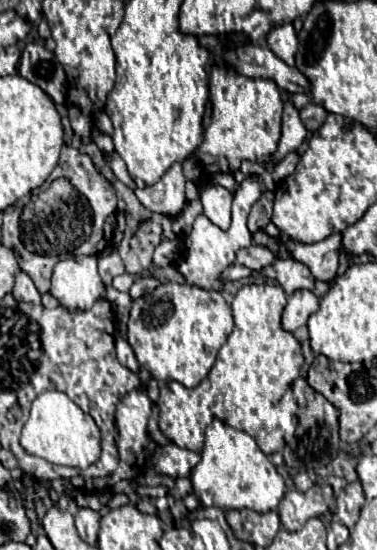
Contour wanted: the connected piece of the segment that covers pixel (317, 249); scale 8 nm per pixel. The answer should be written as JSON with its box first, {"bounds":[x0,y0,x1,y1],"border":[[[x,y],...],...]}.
{"bounds":[265,224,341,282],"border":[[[269,224],[265,228],[269,238],[281,240],[283,246],[287,248],[289,256],[301,264],[307,264],[315,280],[321,282],[331,282],[337,274],[339,268],[339,248],[341,248],[341,234],[335,232],[327,240],[321,240],[317,244],[299,244],[299,242],[287,242],[279,236],[279,230],[275,224]]]}

